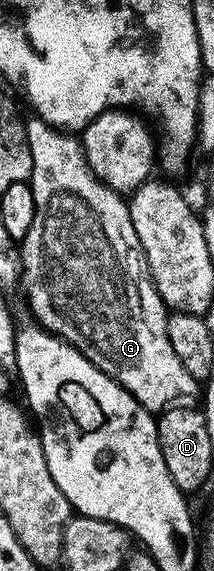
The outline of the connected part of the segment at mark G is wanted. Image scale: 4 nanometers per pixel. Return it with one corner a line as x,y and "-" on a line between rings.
32,116
27,119
28,143
32,157
32,177
30,183
33,190
34,212
33,223
22,241
22,249
18,258
22,269
18,274
18,282
24,285
24,294
28,297
28,306
37,318
39,325
49,334
64,339
75,350
80,350
104,374
115,378
121,386
127,388
147,410
160,412
177,400
184,400
187,394
198,390
197,379
182,368
182,360
178,360
178,352
174,352
174,344
170,344
168,335
168,315
165,310
128,310
128,302
122,302
114,296
114,258
122,258
112,244
106,228
98,226
94,220
94,212
90,212
87,221
91,223
92,234
84,234
71,242
68,230
78,225
76,214
68,206
67,199
74,194
78,184
84,184
92,174
88,161
84,159
84,148
79,137
65,132
55,126
48,125
40,118

